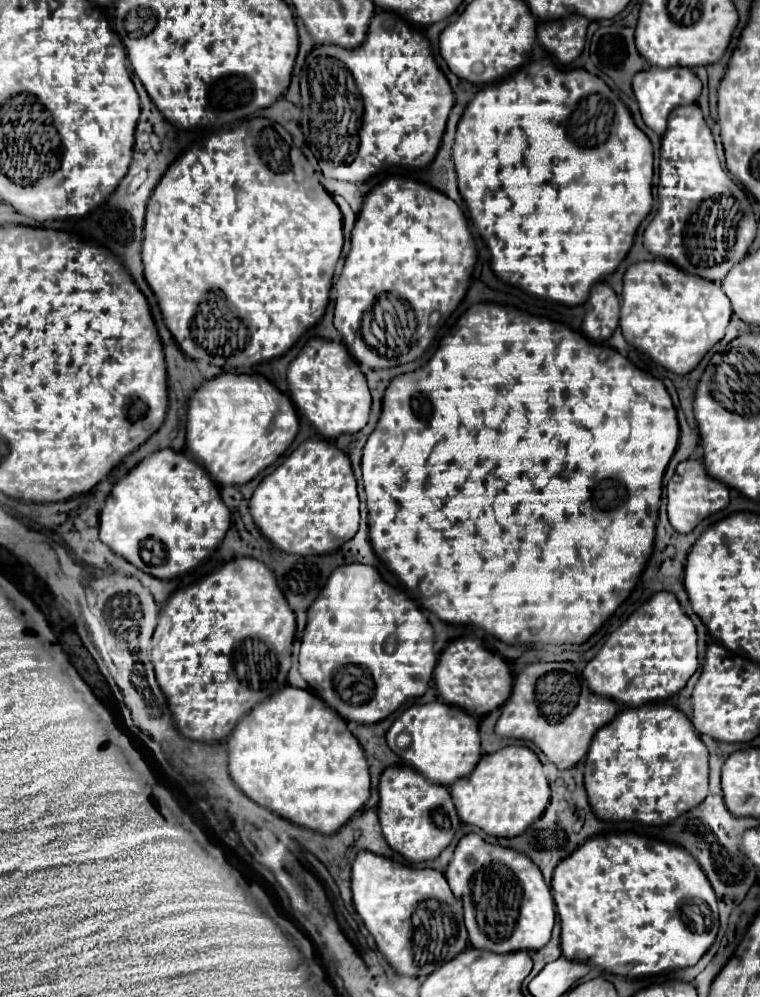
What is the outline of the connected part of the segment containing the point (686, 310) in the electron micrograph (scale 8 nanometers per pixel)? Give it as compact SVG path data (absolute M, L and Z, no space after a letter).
M640 261L624 273L619 319L624 339L678 375L690 373L724 337L730 315L730 299L718 283L684 273L668 261Z

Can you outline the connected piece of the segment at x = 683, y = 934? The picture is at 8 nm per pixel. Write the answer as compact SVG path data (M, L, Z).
M632 832L616 833L611 835L596 835L590 841L586 841L584 845L580 845L570 857L562 859L558 863L558 867L554 869L554 877L552 877L552 889L554 889L554 901L556 901L556 911L558 911L561 925L561 949L562 955L566 959L572 961L584 961L590 963L596 957L596 965L602 969L610 969L610 973L616 975L624 975L624 977L642 977L642 975L654 975L654 973L662 973L666 969L682 969L682 967L690 967L696 965L698 959L708 951L708 947L714 943L718 929L716 927L708 927L708 923L704 923L704 929L700 931L700 927L696 925L696 921L690 921L690 917L686 915L686 907L694 907L694 905L702 905L706 903L706 907L710 909L710 917L712 921L716 921L716 895L714 889L710 885L710 881L706 879L706 875L702 873L698 861L694 861L694 857L690 857L690 853L686 853L686 849L678 847L678 845L670 845L670 843L660 843L660 849L654 849L645 843L645 837L639 836Z

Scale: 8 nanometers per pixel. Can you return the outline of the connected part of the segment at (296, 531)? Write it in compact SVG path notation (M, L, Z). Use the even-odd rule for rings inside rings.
M308 439L280 467L262 479L250 499L250 513L260 531L282 551L296 555L330 553L358 531L358 493L350 459L334 443Z

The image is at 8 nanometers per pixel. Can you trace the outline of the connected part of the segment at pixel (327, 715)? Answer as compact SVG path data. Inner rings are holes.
M284 687L258 703L228 737L228 771L258 805L318 833L338 831L370 797L370 773L346 721L308 689Z

